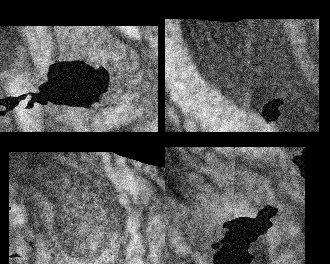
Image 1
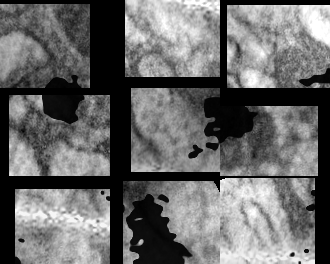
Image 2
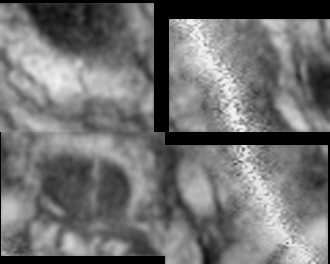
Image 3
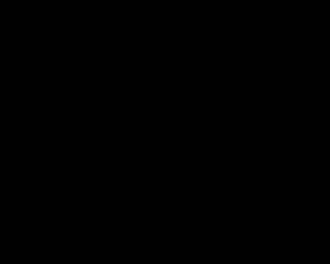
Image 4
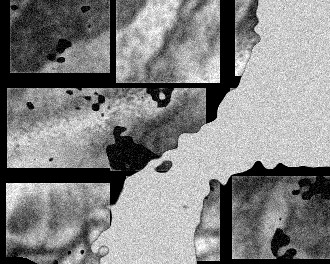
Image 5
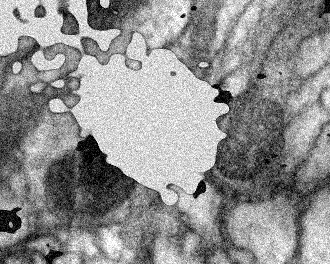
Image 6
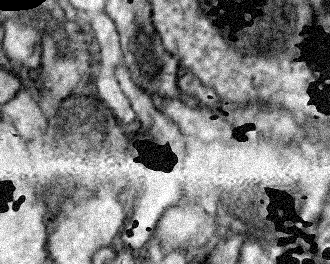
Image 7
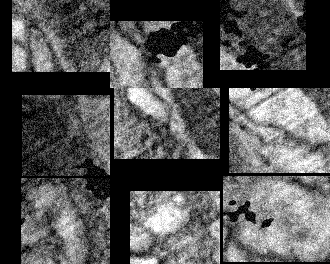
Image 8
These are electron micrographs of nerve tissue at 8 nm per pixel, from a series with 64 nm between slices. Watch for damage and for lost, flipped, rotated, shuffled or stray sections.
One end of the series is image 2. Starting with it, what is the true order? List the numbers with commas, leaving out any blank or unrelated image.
2, 6, 7, 3, 1, 5, 8

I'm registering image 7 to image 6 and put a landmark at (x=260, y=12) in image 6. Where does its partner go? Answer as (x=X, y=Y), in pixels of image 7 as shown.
(x=86, y=11)

